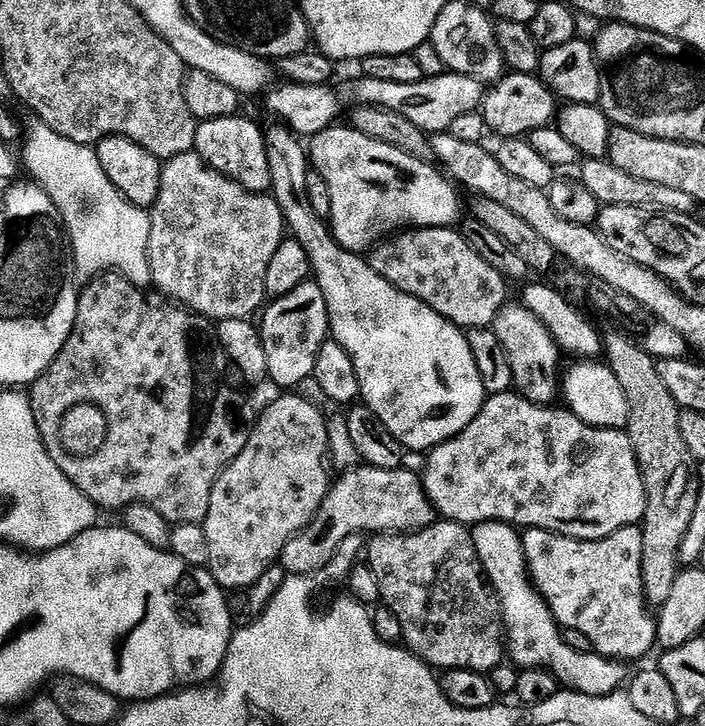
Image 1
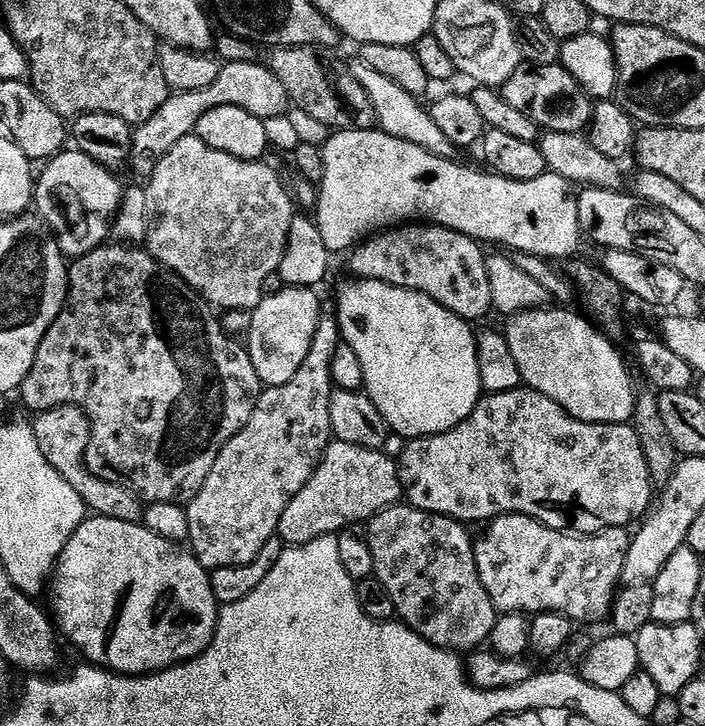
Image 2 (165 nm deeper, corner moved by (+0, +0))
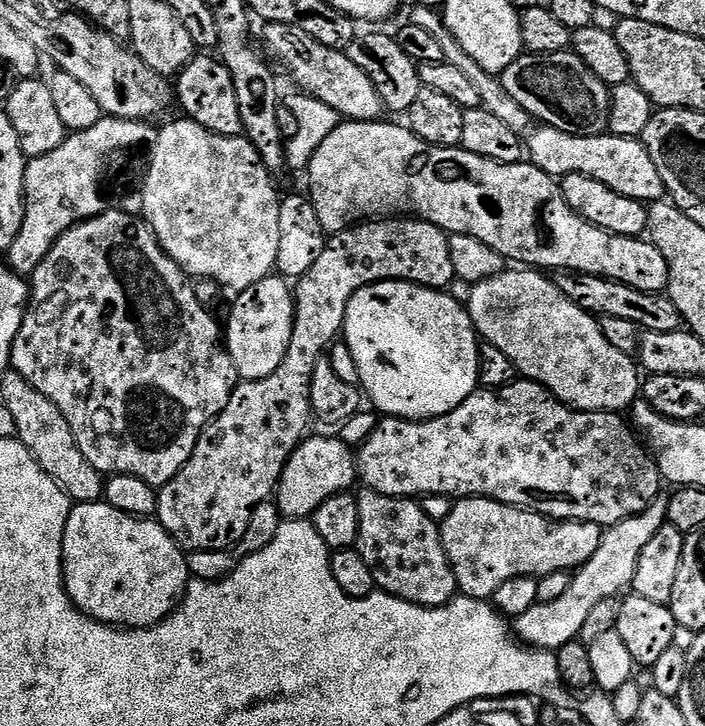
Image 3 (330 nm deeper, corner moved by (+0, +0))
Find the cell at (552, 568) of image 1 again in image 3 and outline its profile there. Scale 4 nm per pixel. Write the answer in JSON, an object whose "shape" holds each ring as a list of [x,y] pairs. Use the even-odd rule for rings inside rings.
{"shape":[[[465,496],[453,504],[456,505],[445,514],[444,520],[439,521],[440,537],[456,579],[456,587],[463,595],[472,600],[491,601],[498,586],[502,586],[502,582],[510,582],[510,578],[541,578],[560,572],[560,564],[564,564],[564,532],[572,532],[572,528],[556,528],[556,520],[549,520],[537,512],[527,512],[525,508],[488,500],[485,496]]]}

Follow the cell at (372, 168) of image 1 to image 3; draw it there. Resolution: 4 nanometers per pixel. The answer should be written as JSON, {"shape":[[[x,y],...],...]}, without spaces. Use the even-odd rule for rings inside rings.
{"shape":[[[446,147],[443,152],[436,152],[436,164],[428,164],[428,168],[424,168],[424,184],[412,184],[412,196],[416,196],[416,204],[420,204],[420,208],[424,208],[424,212],[428,212],[428,216],[432,216],[432,224],[437,224],[439,228],[444,229],[449,234],[473,236],[478,238],[478,242],[486,242],[486,246],[490,246],[499,256],[504,257],[505,261],[517,260],[520,263],[517,265],[535,266],[540,270],[556,268],[555,270],[585,272],[591,276],[604,276],[608,280],[617,280],[626,286],[634,286],[634,290],[663,293],[667,289],[668,267],[666,266],[666,258],[662,258],[662,254],[657,250],[651,239],[635,236],[612,236],[606,230],[580,219],[578,214],[574,214],[574,210],[570,210],[566,198],[560,192],[559,183],[554,182],[553,177],[548,176],[531,162],[503,164],[502,162],[494,162],[490,158],[478,158],[478,154],[470,154],[462,147]]]}

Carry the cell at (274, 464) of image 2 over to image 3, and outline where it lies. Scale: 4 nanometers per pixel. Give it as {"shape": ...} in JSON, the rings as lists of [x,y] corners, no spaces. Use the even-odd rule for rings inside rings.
{"shape":[[[415,218],[373,219],[327,237],[318,262],[314,262],[314,266],[295,281],[294,330],[290,334],[286,358],[282,358],[282,366],[261,380],[237,383],[234,394],[230,394],[230,402],[226,402],[226,410],[222,410],[222,414],[215,416],[202,430],[198,446],[194,446],[194,454],[190,454],[190,462],[186,462],[186,466],[182,466],[182,470],[178,470],[178,474],[174,474],[174,478],[156,493],[155,519],[185,553],[232,548],[242,534],[246,534],[246,526],[250,526],[250,518],[257,506],[275,493],[288,459],[309,431],[308,420],[313,419],[310,378],[314,374],[314,366],[325,359],[330,346],[337,343],[343,333],[350,298],[354,298],[358,290],[377,284],[379,280],[405,280],[427,288],[447,289],[447,284],[456,280],[448,238],[449,233],[437,224]]]}

